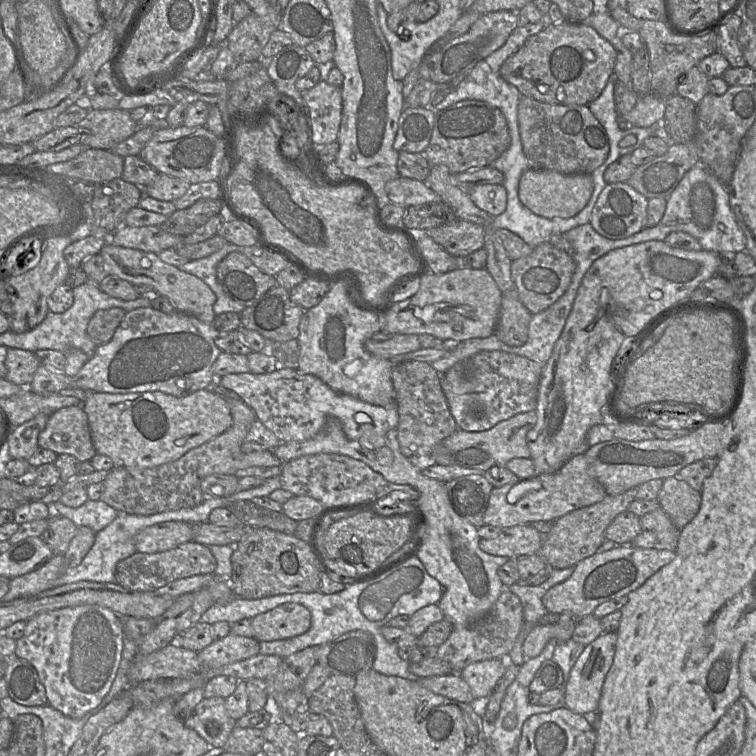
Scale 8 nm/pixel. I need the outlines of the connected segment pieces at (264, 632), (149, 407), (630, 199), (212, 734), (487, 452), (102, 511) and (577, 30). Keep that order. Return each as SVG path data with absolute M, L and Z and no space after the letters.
M285 603L251 619L258 642L292 638L305 633L311 625L311 614L298 603Z
M212 388L182 397L160 391L127 394L88 392L82 408L88 417L96 453L108 456L114 468L152 468L176 461L233 424L228 403Z
M627 182L606 184L591 212L590 224L601 236L619 240L646 225L648 199Z
M221 697L203 698L184 719L186 727L196 731L211 747L224 747L235 727Z
M536 410L519 413L489 430L469 432L457 429L432 449L432 459L442 466L460 466L485 472L492 466L506 466L513 458L531 458L527 434L537 423Z
M87 500L83 505L77 508L65 506L60 501L49 505L54 514L71 520L77 527L86 526L95 533L108 526L117 516L118 512L103 502Z
M563 20L550 23L539 33L529 37L522 47L508 57L501 65L499 75L515 86L522 96L528 96L542 103L558 105L588 105L599 97L608 79L614 75L616 51L608 40L596 30L582 22Z

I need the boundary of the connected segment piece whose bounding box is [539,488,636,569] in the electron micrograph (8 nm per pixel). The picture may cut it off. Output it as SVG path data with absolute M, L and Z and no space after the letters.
M636 488L617 495L607 495L600 502L571 511L555 520L539 551L548 566L552 569L568 568L595 554L605 541L606 528L618 514L628 510L635 494Z

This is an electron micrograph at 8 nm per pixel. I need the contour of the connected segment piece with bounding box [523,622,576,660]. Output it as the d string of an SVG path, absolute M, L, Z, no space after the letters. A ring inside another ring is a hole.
M536 624L523 643L523 655L525 660L537 657L551 640L557 643L568 641L572 638L576 624L560 625Z

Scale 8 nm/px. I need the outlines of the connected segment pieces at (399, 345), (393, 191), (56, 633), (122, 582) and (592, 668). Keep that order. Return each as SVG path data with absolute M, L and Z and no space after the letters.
M379 331L365 342L365 349L370 354L384 359L391 359L420 348L419 335L416 334L390 334Z
M402 176L387 182L385 191L391 203L405 208L442 202L441 197L425 182Z
M96 605L66 607L30 618L23 636L16 640L14 656L25 659L37 670L48 704L77 719L96 708L111 689L122 659L123 640L121 618L112 610Z
M191 540L164 552L146 554L136 551L117 563L115 583L131 591L154 591L178 579L214 574L216 567L216 559L209 548Z
M605 633L585 646L572 667L569 679L565 685L565 706L570 711L583 715L597 710L604 680L613 663L616 642L617 633Z

